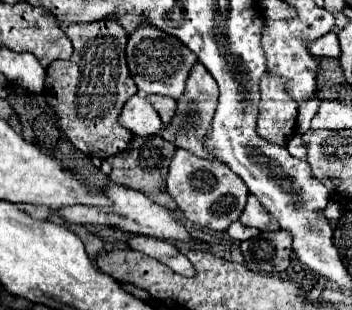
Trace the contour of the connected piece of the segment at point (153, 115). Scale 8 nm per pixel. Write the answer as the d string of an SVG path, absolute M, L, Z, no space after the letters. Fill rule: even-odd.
M139 94L125 102L119 114L119 124L137 136L153 136L163 128L159 114L153 110L153 106L149 106L145 96L141 98Z

